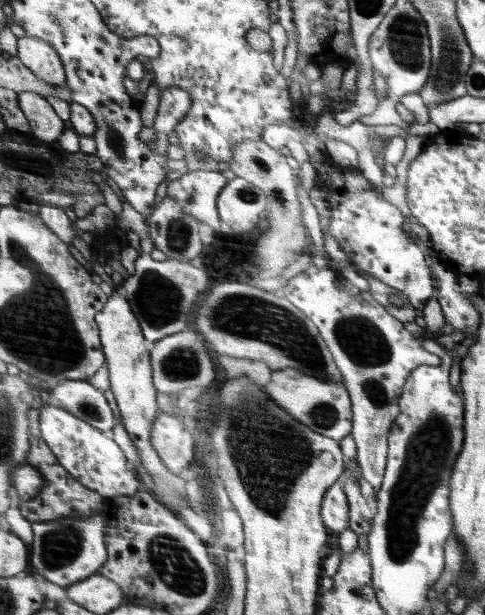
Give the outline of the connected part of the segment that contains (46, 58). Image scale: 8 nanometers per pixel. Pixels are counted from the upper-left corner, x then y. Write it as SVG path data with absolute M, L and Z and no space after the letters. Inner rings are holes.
M26 36L20 40L18 56L46 82L56 86L67 84L67 70L63 58L52 43Z

